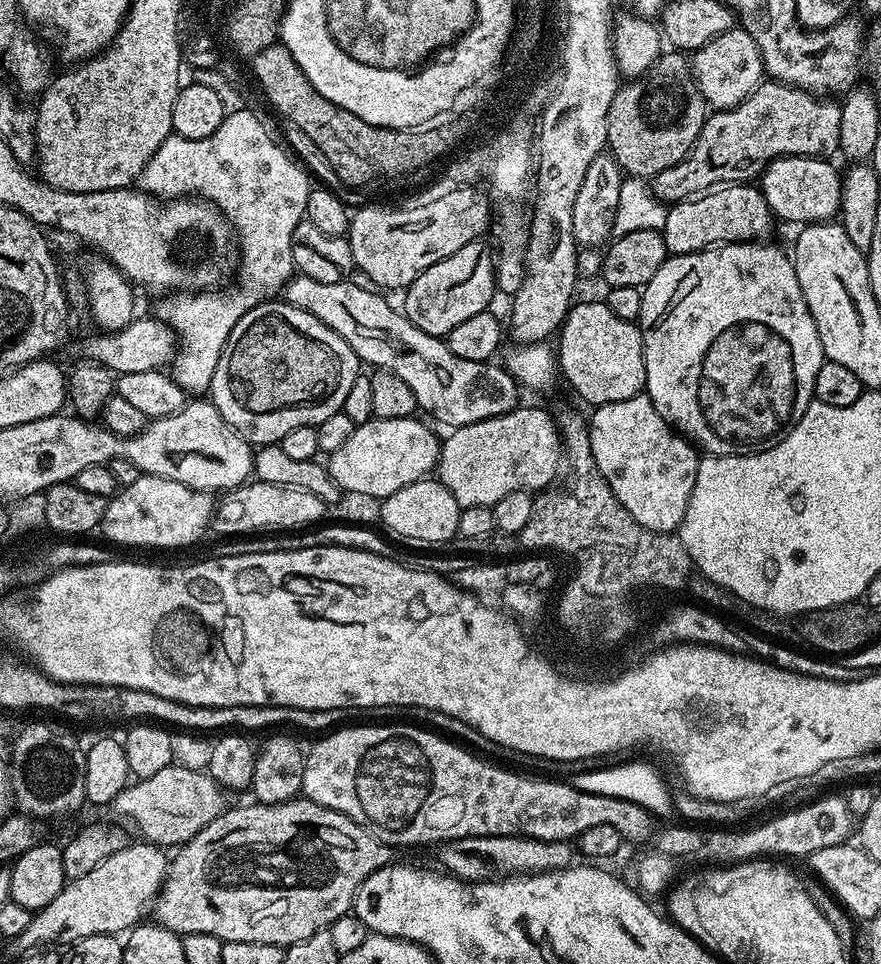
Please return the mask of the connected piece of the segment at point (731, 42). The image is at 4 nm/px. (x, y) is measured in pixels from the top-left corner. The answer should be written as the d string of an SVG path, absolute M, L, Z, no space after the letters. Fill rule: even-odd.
M734 26L697 48L691 53L690 67L705 105L716 110L733 108L735 104L743 102L766 76L762 54L752 35L743 26Z

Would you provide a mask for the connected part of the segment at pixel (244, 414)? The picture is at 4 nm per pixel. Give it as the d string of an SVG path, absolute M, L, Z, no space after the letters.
M273 298L242 314L238 326L230 330L230 338L218 358L218 370L214 370L210 402L249 444L279 444L290 430L307 424L318 425L330 418L330 414L341 411L361 368L361 361L356 359L352 347L330 330L330 326L314 318L314 314L289 304L287 299Z

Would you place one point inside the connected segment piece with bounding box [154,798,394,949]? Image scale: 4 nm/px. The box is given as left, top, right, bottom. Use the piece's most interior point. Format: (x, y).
(185, 905)

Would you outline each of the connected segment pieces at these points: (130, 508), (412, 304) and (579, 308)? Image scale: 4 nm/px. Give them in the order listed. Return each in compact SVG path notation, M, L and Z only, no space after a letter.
M142 474L134 482L123 485L109 499L98 528L104 531L103 539L112 546L186 548L195 545L204 531L209 531L213 511L213 493L199 492L170 478Z
M472 240L458 254L450 254L450 258L442 258L434 266L430 266L403 293L402 311L418 330L426 330L426 334L447 337L458 322L466 322L466 318L474 318L474 314L485 311L492 300L492 291L497 291L496 260L494 252L480 240Z
M603 299L584 300L573 303L568 309L568 317L558 329L560 348L558 347L558 368L568 379L568 384L591 406L622 402L626 398L634 398L645 391L644 379L646 366L644 365L644 343L640 337L640 329L631 320L618 318L614 310L608 308Z

